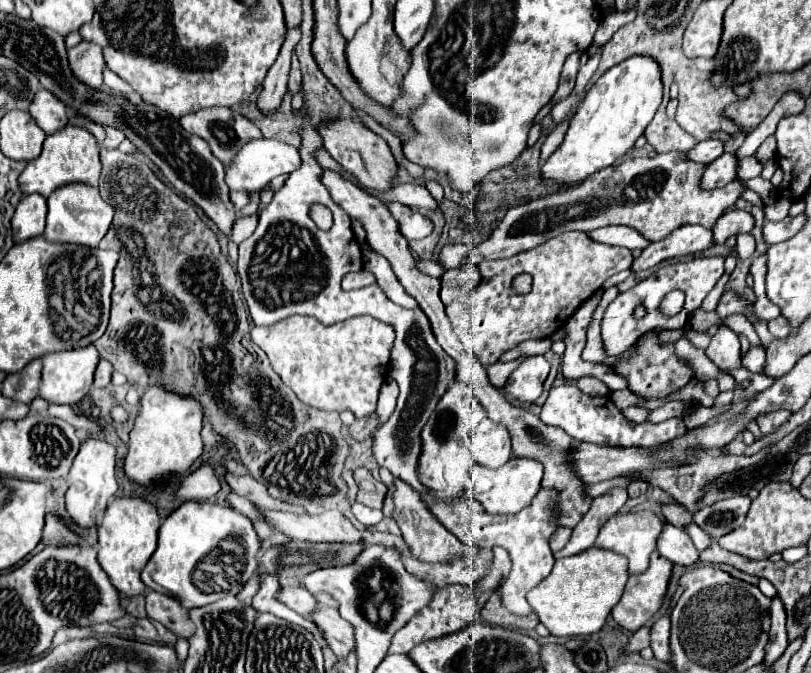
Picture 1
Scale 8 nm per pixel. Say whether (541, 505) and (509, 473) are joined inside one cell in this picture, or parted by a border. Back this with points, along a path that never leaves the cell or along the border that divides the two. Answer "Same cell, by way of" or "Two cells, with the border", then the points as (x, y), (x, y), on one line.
Two cells, with the border (496, 516), (517, 515), (518, 512), (522, 511), (522, 508), (529, 507), (534, 496), (538, 495), (541, 487)

